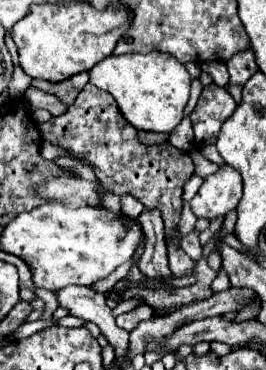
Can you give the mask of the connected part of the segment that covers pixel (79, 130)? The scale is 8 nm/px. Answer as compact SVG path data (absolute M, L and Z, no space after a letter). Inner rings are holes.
M88 83L76 101L68 107L68 111L60 117L52 117L46 123L38 125L42 137L52 145L64 147L72 157L86 159L92 165L92 171L104 187L114 191L116 195L136 197L148 211L158 209L164 221L164 239L168 247L168 261L172 273L192 275L194 261L182 251L178 239L178 223L182 213L182 187L194 173L194 163L186 151L172 147L170 143L162 145L144 145L138 141L138 131L120 117L116 101L106 91L100 91L92 83Z

